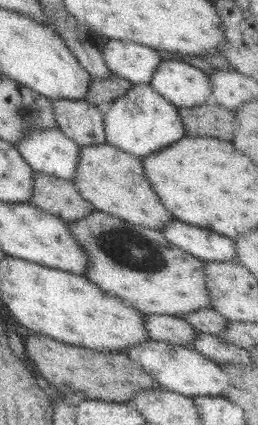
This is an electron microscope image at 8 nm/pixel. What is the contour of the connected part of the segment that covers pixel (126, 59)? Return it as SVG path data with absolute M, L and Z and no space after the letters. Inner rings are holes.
M107 39L100 52L112 75L133 84L148 83L161 60L153 48L116 39Z

